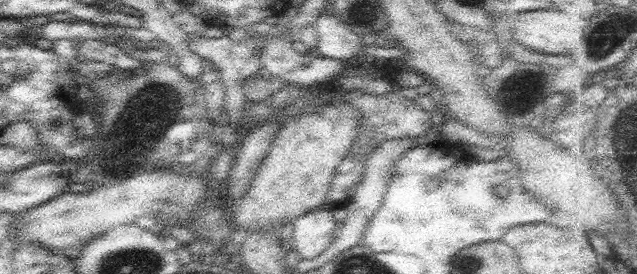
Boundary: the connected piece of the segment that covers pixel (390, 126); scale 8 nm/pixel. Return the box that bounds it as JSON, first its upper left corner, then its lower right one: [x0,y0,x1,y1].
[327,86,434,209]

